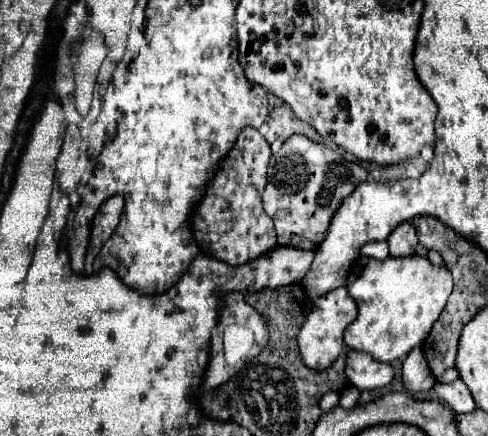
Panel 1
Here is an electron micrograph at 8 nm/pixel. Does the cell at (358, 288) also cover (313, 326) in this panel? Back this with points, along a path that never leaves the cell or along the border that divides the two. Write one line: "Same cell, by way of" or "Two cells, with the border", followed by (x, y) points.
Two cells, with the border (345, 286), (358, 306), (357, 317), (346, 327), (343, 334), (346, 349)

